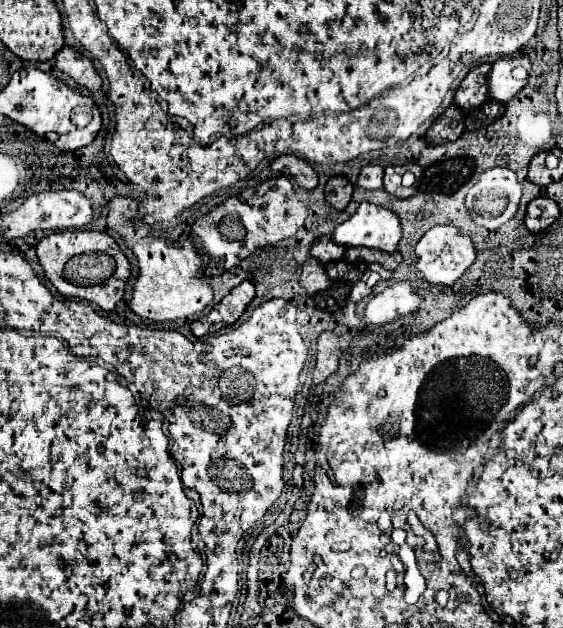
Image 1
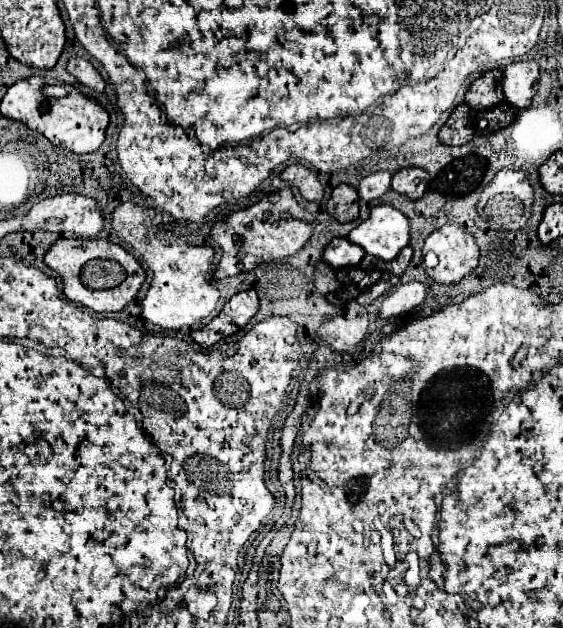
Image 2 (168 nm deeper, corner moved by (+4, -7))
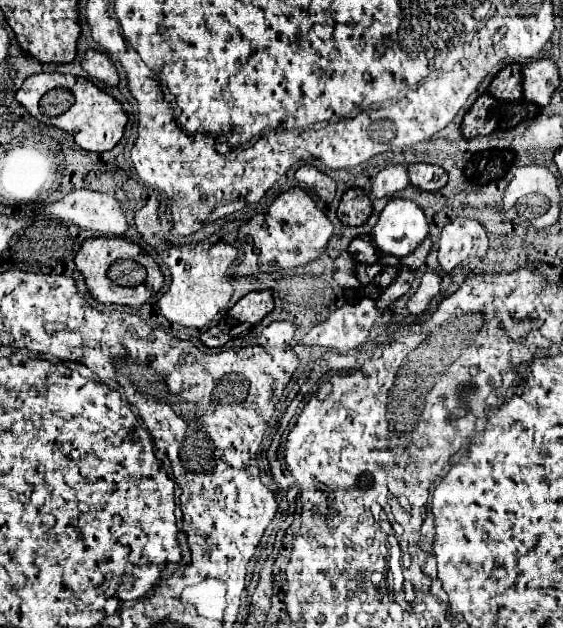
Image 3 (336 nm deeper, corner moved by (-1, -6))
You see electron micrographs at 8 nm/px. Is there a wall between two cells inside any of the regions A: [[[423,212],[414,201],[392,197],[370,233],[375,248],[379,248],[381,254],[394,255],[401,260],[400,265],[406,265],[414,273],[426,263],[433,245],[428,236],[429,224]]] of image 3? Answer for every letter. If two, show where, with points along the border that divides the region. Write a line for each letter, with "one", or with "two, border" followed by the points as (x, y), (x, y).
A: two, border (428, 236), (411, 253), (406, 254), (400, 259)

